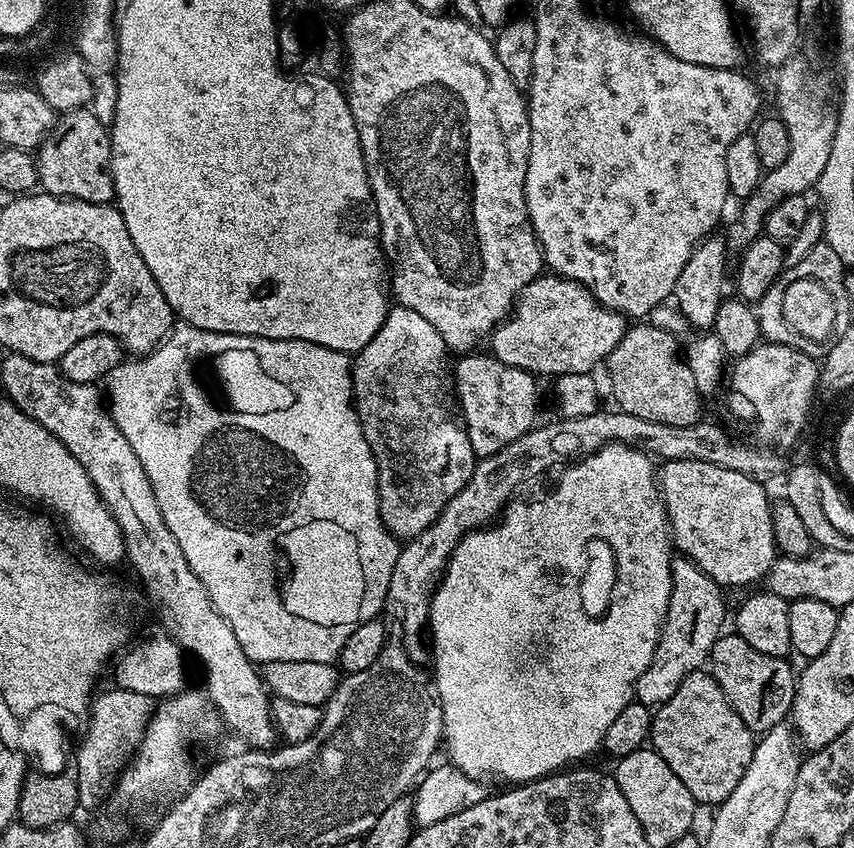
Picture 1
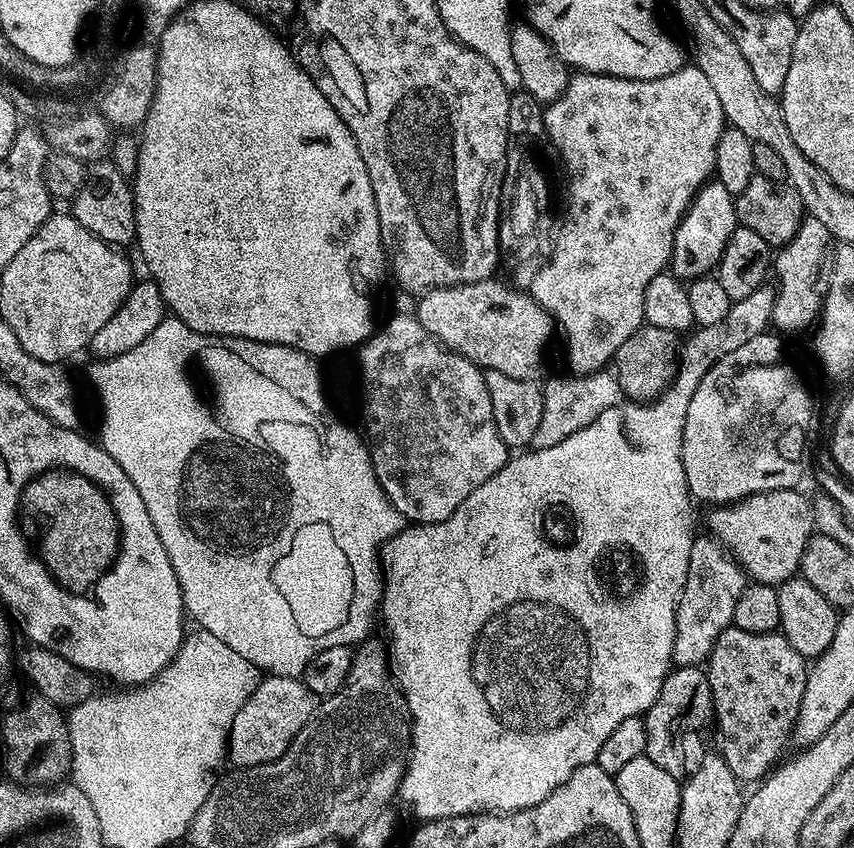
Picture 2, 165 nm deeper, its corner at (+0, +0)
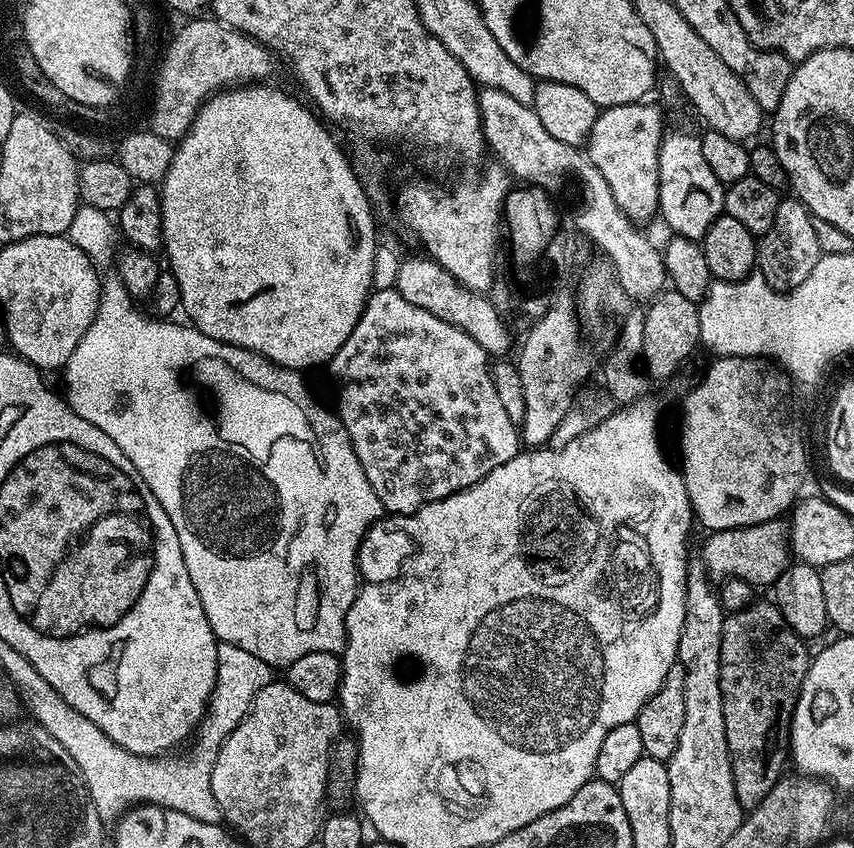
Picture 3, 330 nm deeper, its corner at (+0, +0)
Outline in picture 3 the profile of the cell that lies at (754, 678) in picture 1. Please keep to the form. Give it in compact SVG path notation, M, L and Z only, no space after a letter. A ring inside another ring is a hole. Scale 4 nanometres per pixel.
M753 602L746 610L724 617L720 655L722 714L726 718L734 790L745 810L757 808L785 771L794 706L810 663L810 651L804 644L807 643L782 618L775 603Z

